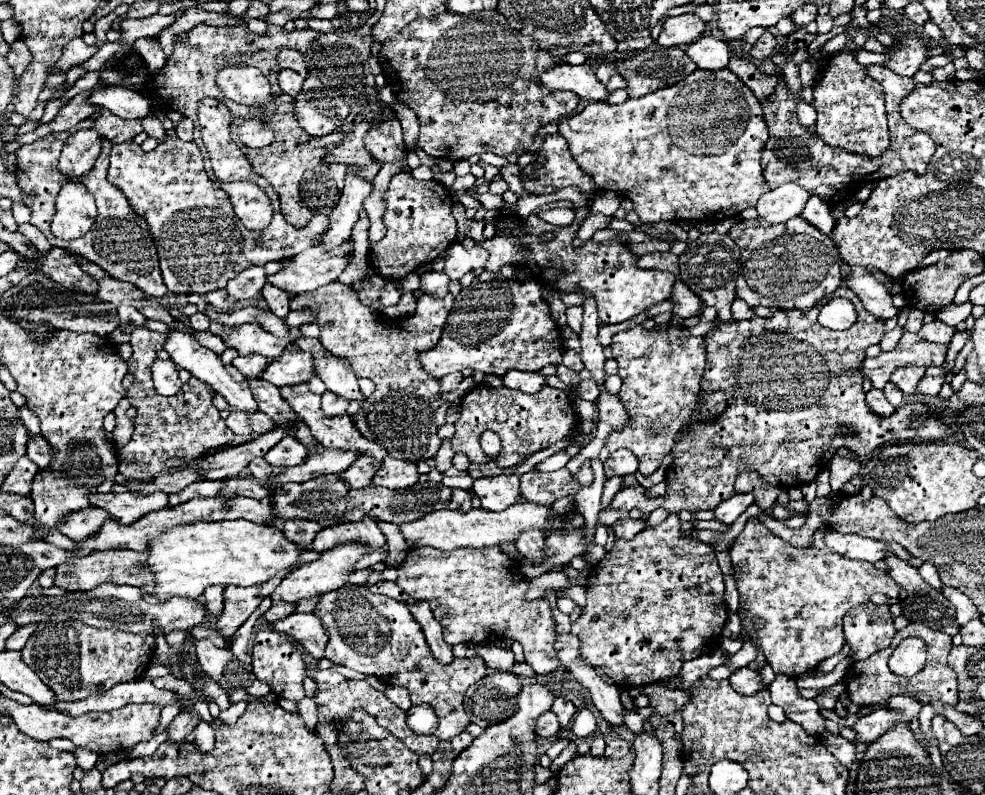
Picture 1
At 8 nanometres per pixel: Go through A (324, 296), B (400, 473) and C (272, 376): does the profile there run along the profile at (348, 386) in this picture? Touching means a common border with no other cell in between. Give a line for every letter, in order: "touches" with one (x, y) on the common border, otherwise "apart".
A: touches (338, 357)
B: apart
C: touches (312, 358)

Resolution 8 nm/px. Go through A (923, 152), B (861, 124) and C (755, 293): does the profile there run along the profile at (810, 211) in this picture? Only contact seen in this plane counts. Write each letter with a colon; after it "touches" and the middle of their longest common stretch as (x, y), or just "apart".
A: touches (823, 198)
B: apart
C: touches (815, 226)

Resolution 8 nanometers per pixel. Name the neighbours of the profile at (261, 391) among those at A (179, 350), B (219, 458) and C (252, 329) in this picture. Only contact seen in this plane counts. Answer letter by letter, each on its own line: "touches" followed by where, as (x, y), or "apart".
A: touches (252, 394)
B: touches (283, 425)
C: apart

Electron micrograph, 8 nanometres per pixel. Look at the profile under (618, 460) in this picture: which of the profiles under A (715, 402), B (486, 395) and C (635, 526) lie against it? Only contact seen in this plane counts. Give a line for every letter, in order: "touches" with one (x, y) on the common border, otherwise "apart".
A: touches (631, 452)
B: apart
C: apart

